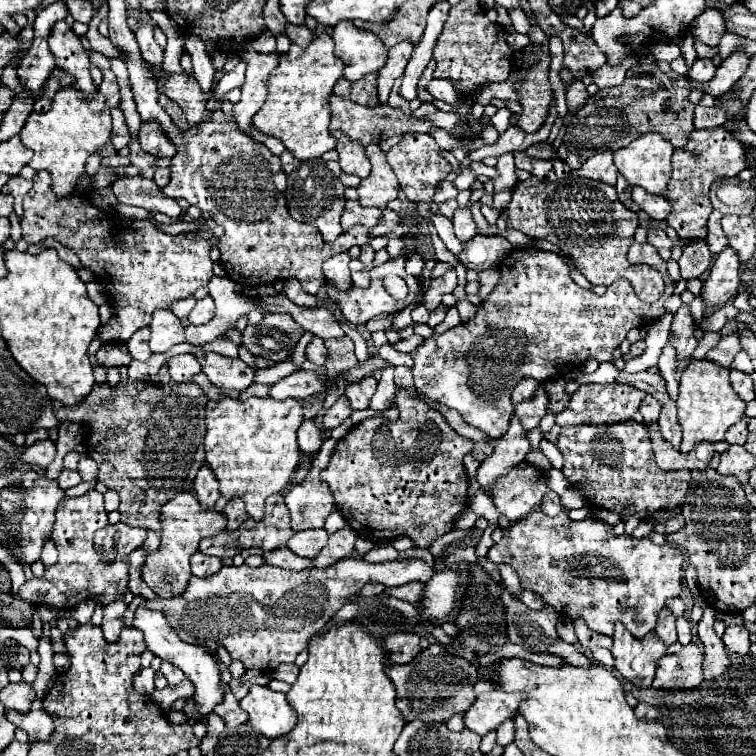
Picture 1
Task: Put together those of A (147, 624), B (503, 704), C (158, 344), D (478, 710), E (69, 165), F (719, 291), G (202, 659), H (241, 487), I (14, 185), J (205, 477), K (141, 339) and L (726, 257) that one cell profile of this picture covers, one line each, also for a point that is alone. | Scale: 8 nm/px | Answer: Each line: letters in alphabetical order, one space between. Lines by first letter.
A G
B D
C
E
F L
H
I
J
K

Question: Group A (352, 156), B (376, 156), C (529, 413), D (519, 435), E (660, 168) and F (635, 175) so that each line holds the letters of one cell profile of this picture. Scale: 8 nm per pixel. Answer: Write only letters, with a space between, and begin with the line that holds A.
A
B
C
D
E F

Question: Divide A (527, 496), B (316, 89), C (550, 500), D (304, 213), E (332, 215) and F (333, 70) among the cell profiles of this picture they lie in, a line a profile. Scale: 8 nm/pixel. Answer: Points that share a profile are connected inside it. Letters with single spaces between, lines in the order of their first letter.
A
B F
C
D E

